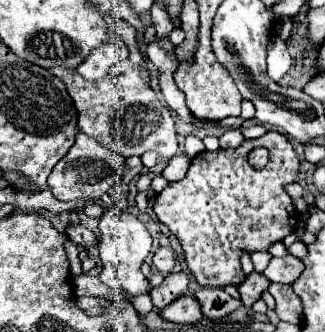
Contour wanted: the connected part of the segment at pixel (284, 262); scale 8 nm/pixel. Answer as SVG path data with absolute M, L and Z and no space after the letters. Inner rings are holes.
M282 256L282 258L272 258L270 264L266 266L264 270L264 276L270 280L270 282L282 282L282 284L292 284L300 272L304 270L302 262L294 256Z

